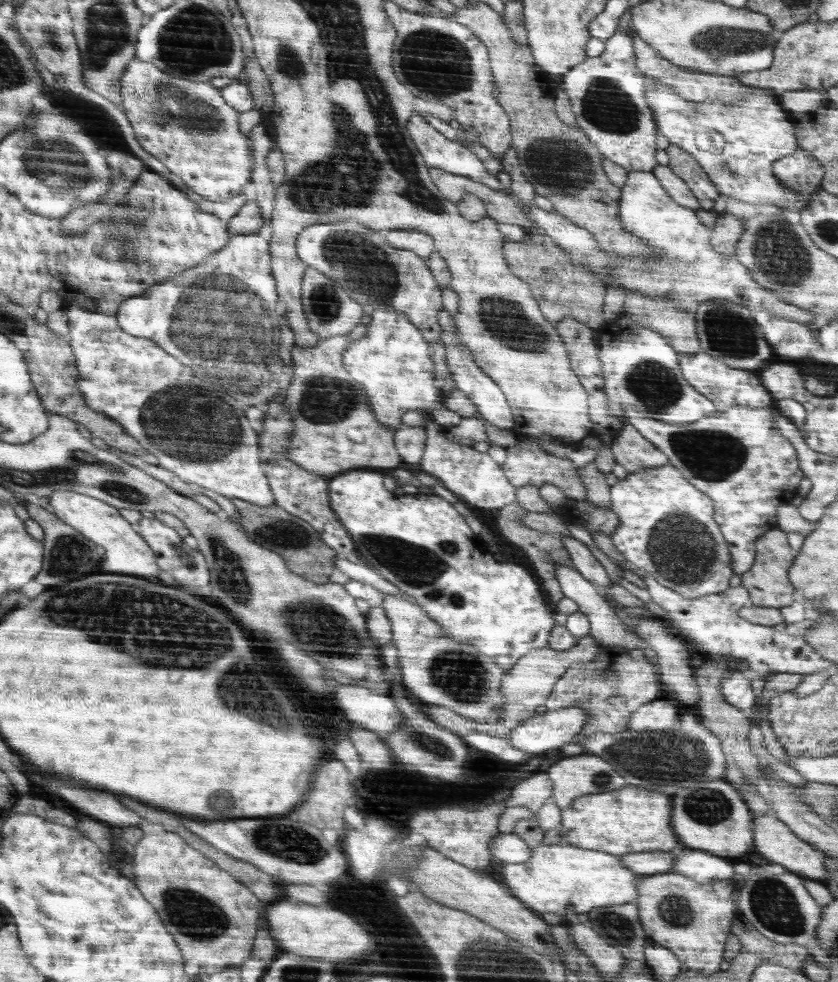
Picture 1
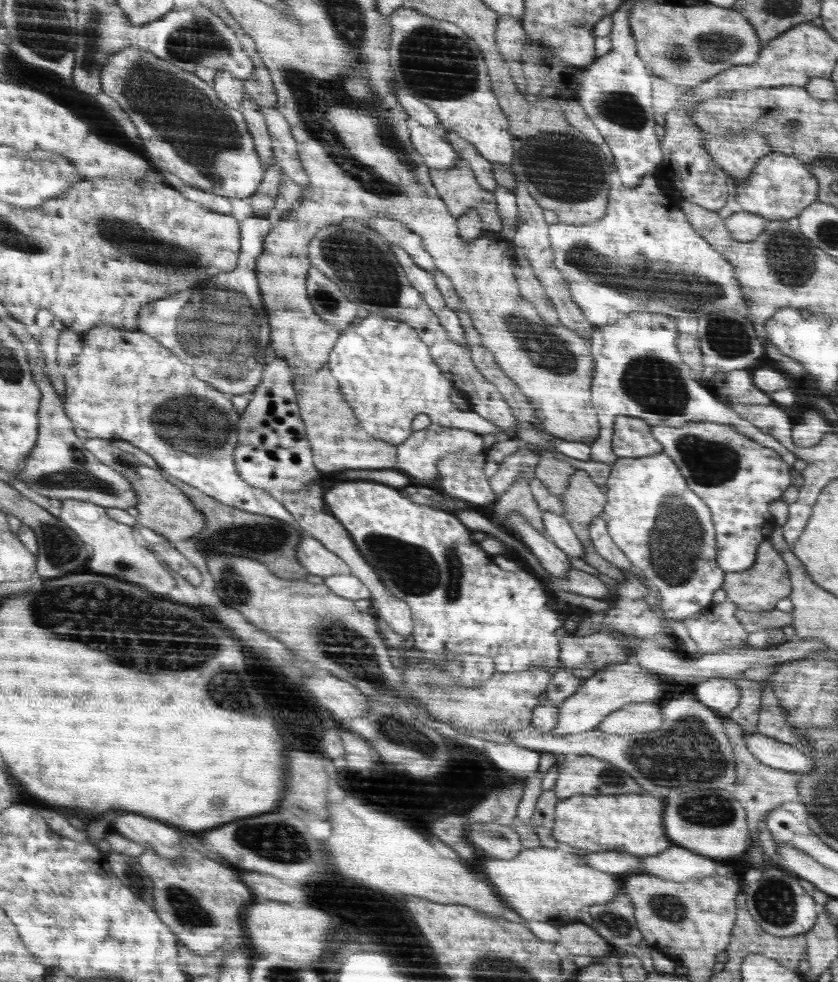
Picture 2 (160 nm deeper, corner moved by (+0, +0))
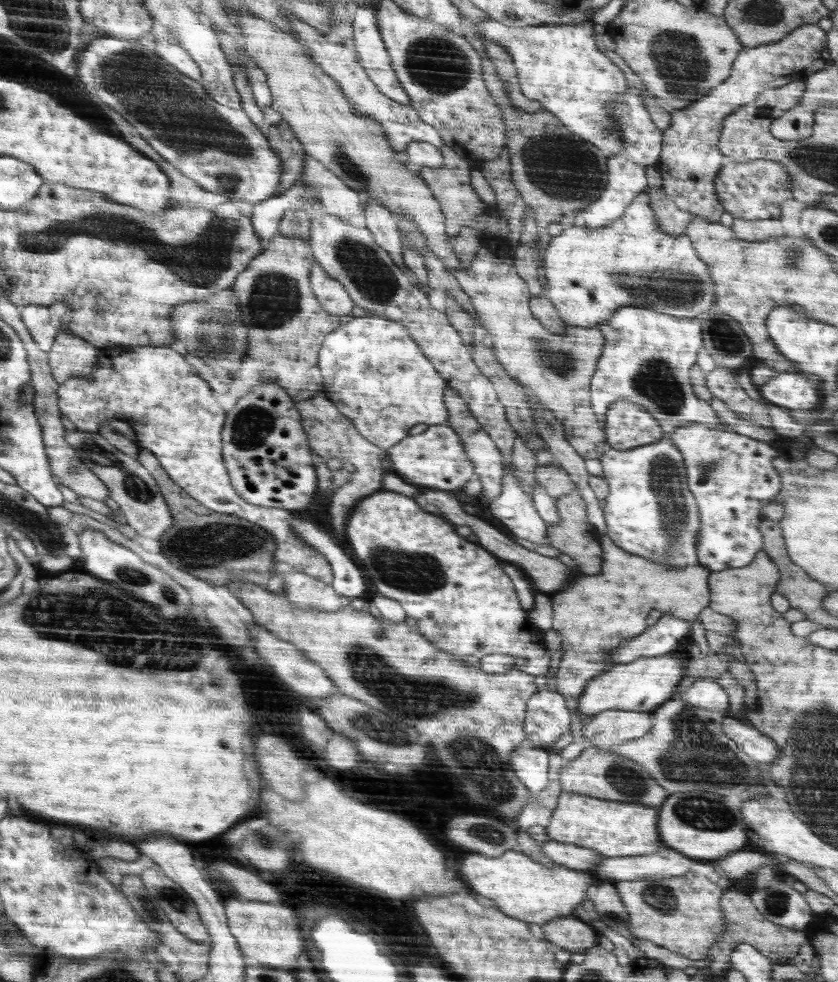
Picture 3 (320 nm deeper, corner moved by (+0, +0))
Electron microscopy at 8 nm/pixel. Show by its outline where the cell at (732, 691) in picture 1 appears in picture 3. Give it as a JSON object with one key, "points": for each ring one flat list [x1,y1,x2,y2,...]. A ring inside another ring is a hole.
{"points":[[708,679,694,681,690,688,682,691,681,694,684,694,684,699,692,706,721,710,726,713,730,709,729,694,716,681]]}

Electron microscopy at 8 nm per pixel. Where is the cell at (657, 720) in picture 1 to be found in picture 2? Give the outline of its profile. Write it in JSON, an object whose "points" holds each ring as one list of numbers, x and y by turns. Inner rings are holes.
{"points":[[636,702,610,712,597,729,606,734,638,734,658,730,665,720,662,706,657,702]]}

